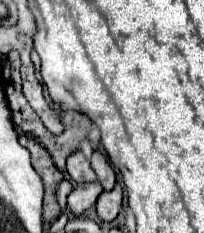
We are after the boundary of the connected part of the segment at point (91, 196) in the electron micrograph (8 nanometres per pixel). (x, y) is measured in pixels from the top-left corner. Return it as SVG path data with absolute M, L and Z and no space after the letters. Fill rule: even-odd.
M95 181L95 183L83 183L83 185L75 185L73 191L69 193L67 197L67 207L69 211L79 217L83 215L87 209L91 209L99 197L99 193L103 191L101 183Z

